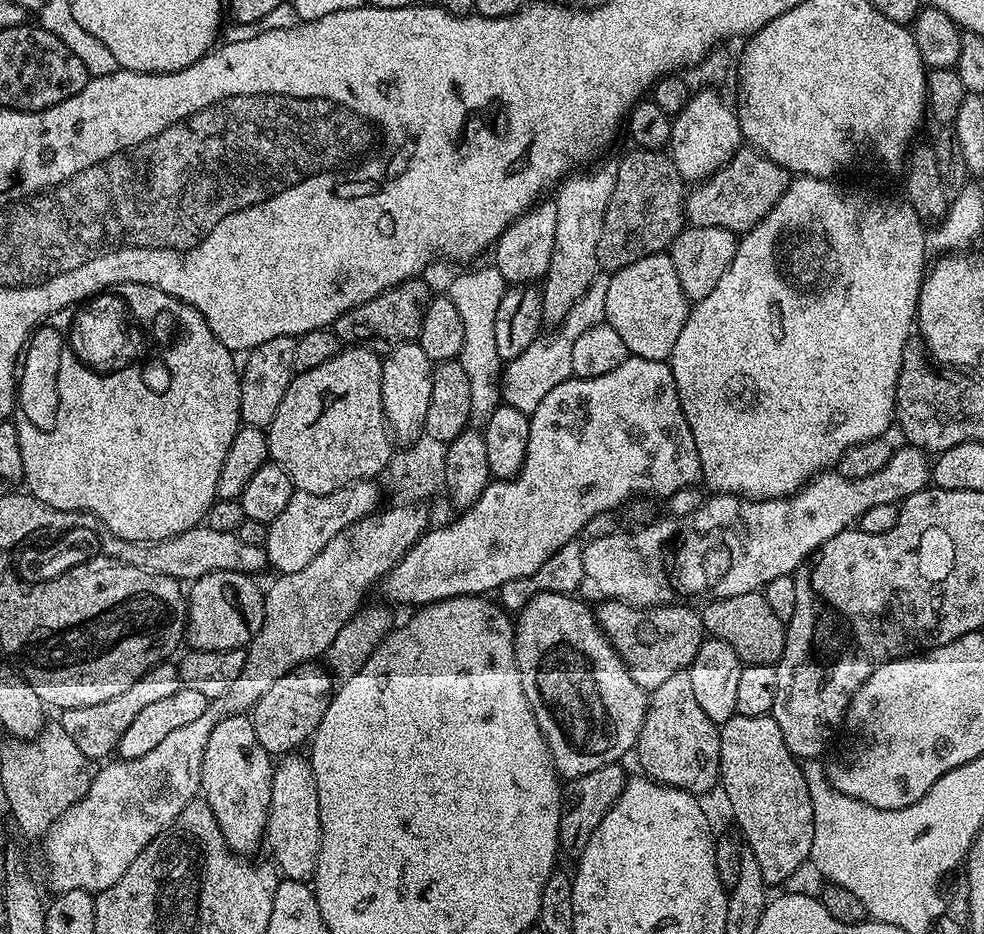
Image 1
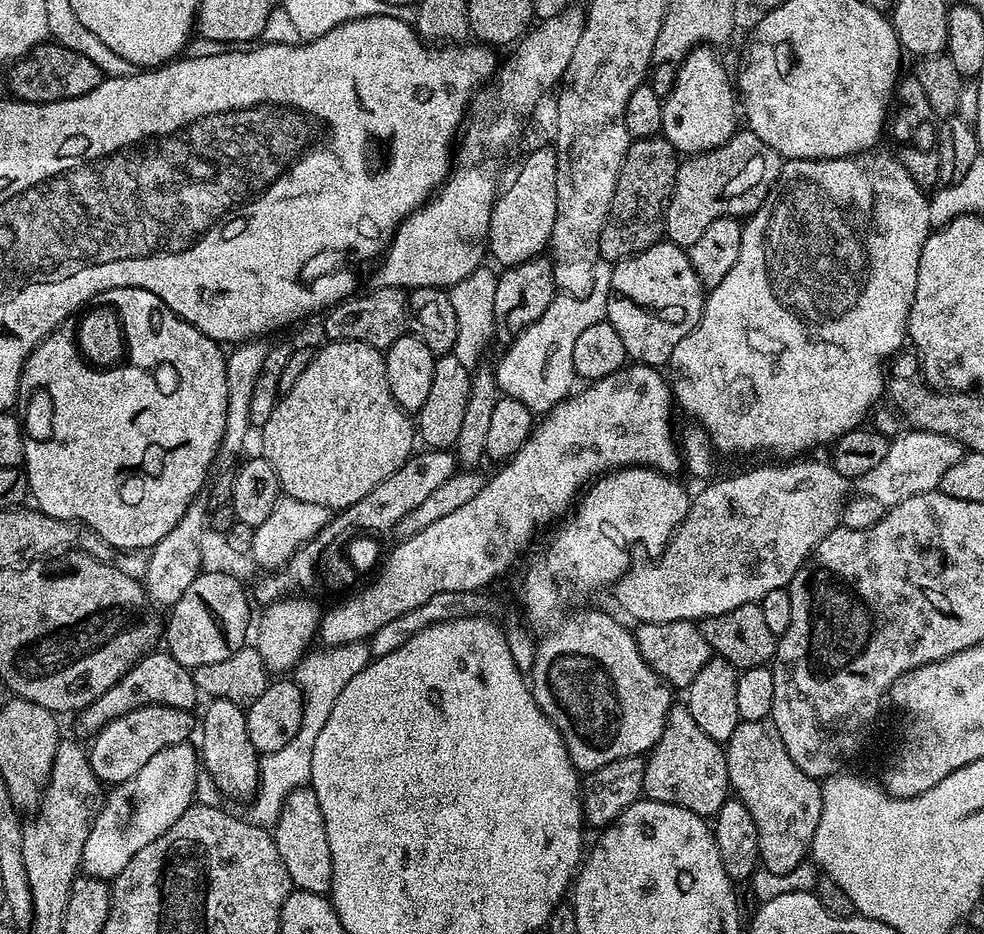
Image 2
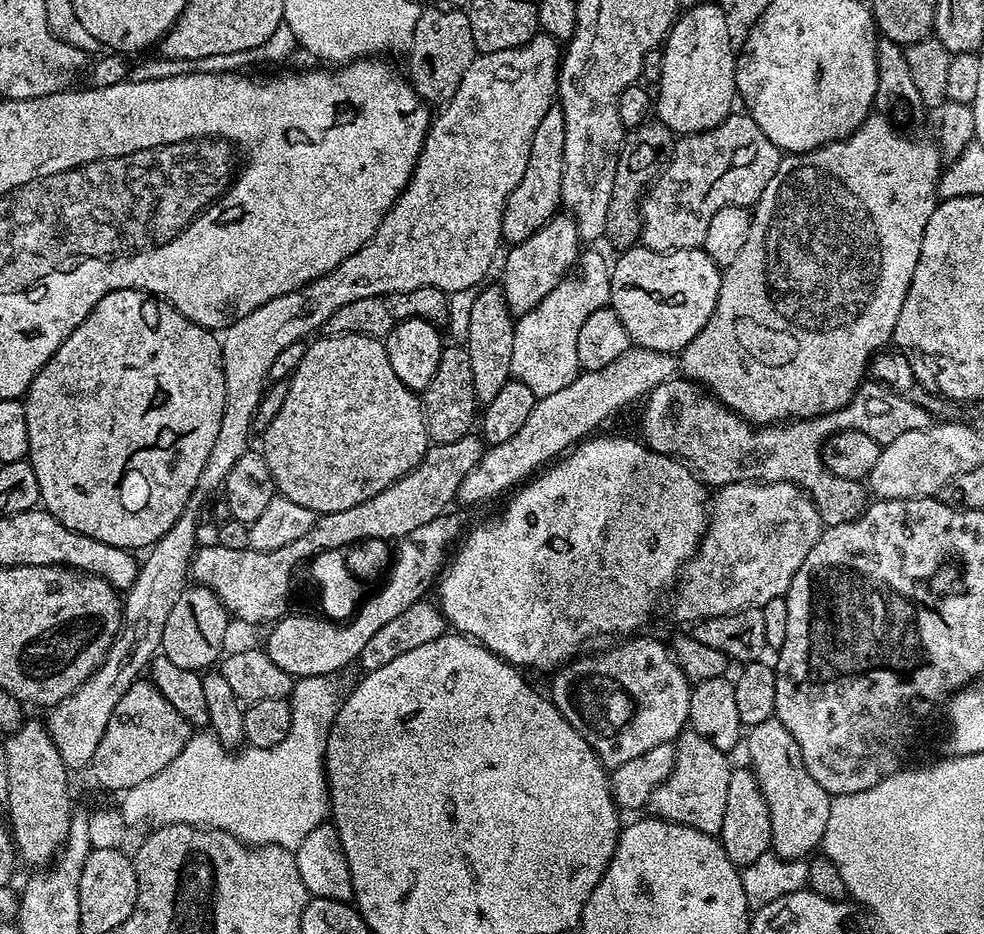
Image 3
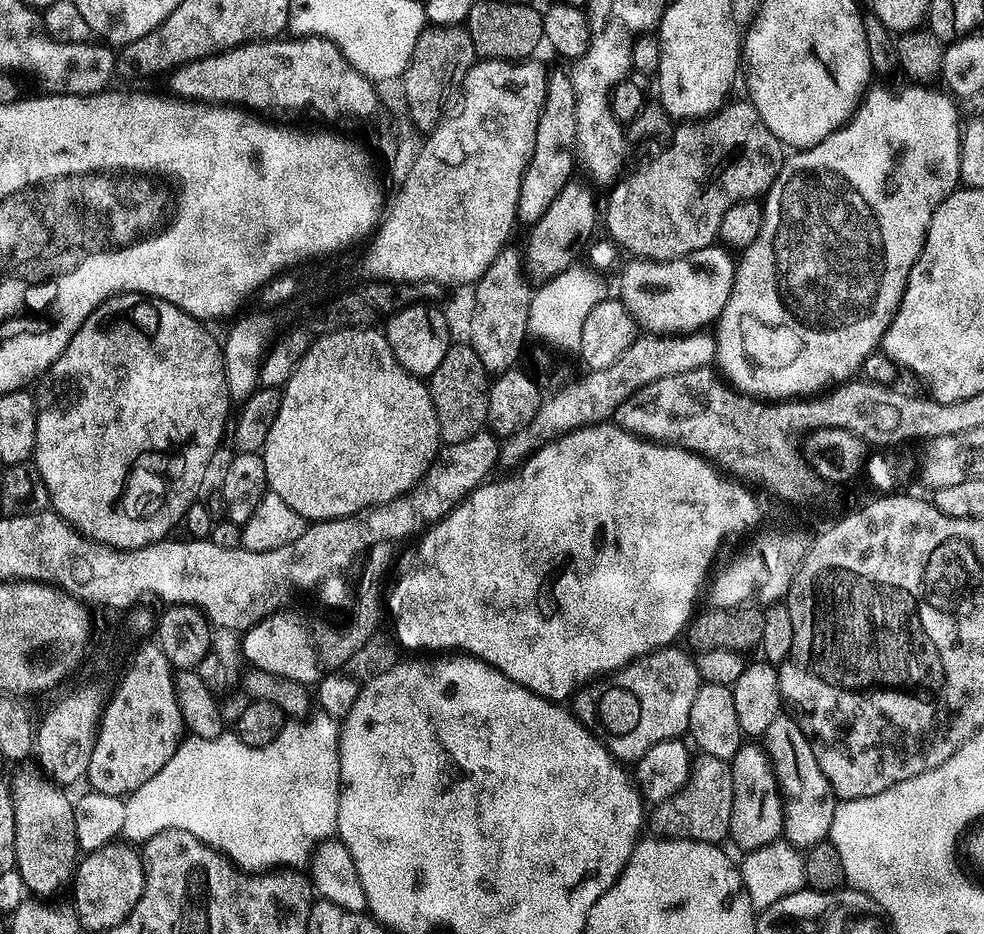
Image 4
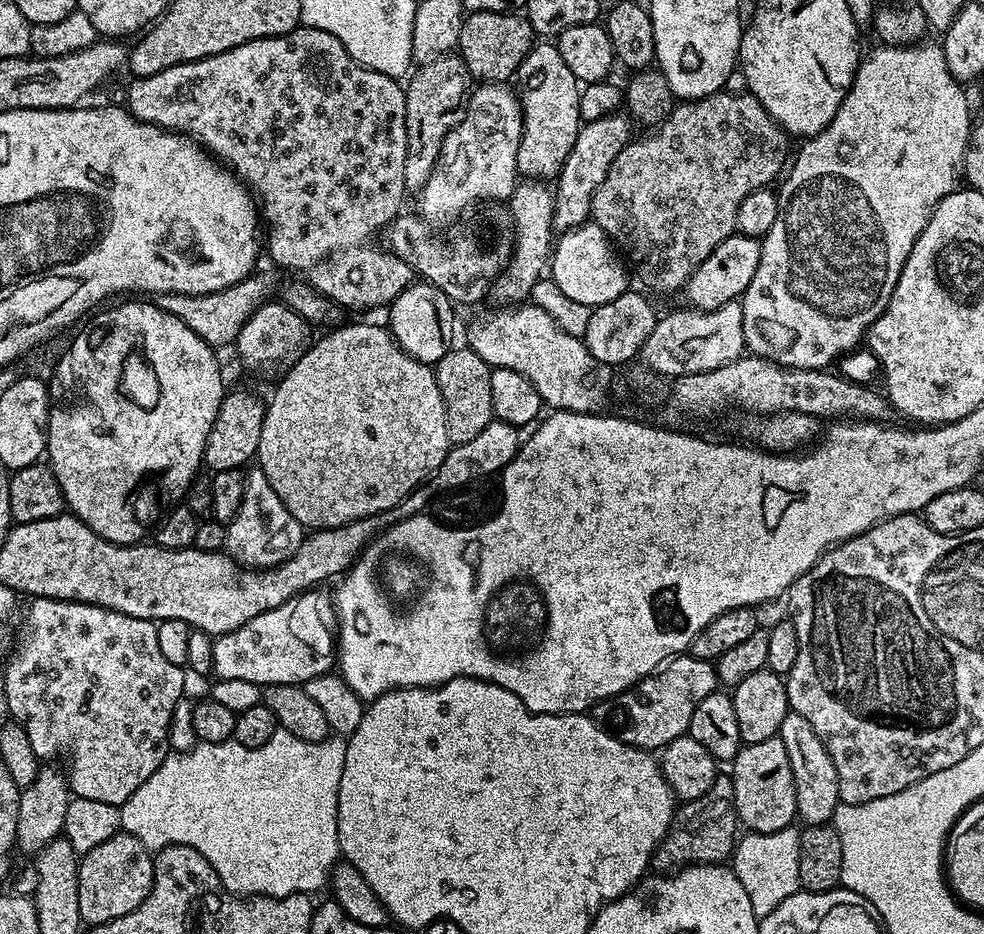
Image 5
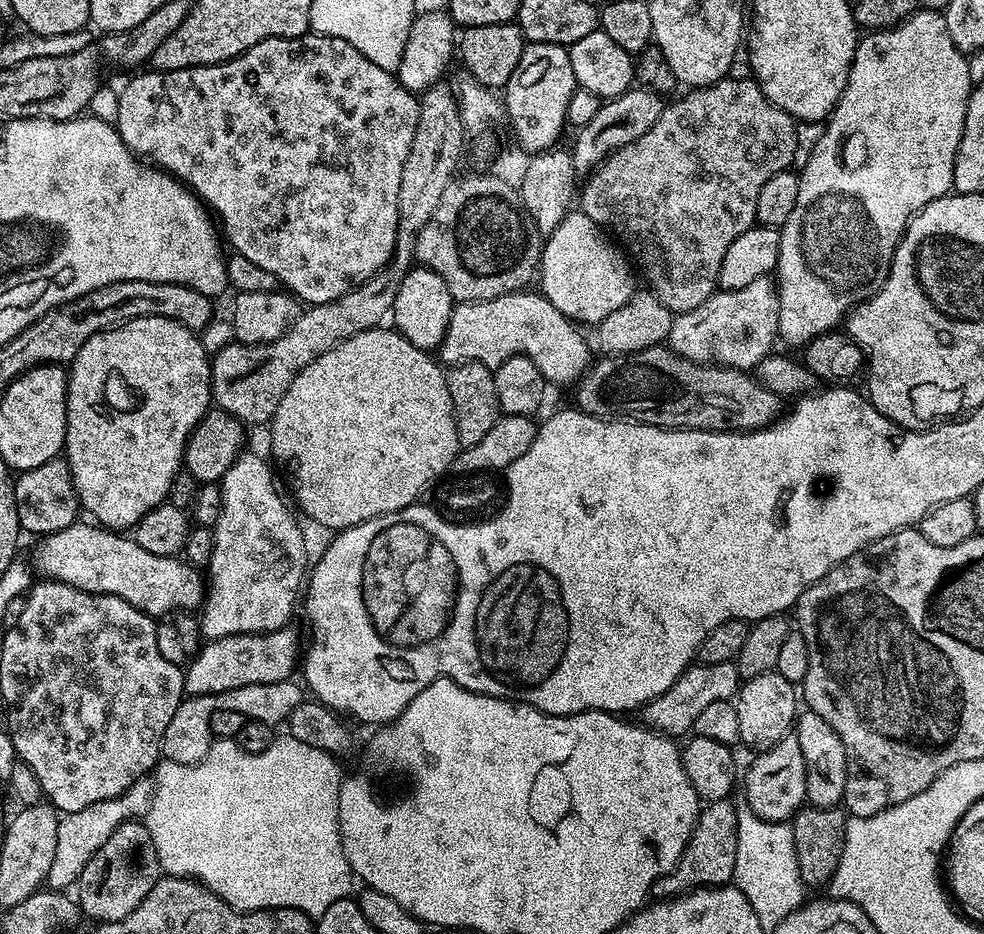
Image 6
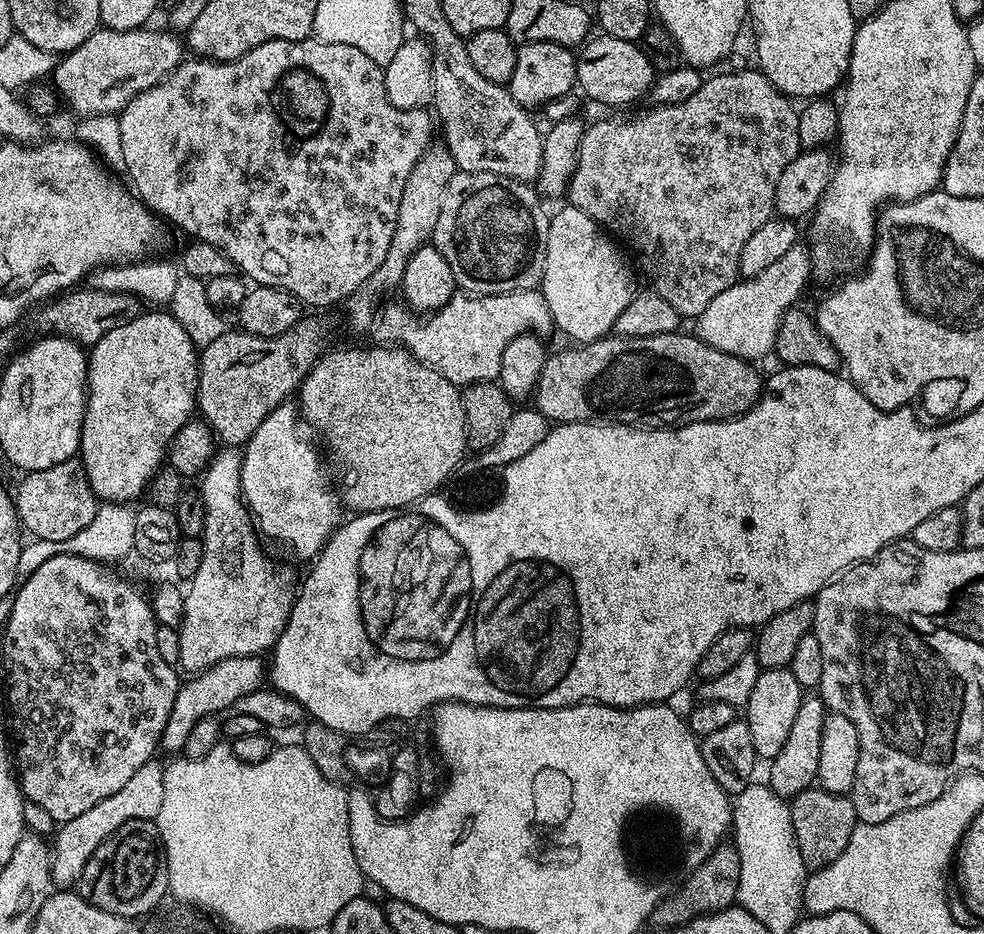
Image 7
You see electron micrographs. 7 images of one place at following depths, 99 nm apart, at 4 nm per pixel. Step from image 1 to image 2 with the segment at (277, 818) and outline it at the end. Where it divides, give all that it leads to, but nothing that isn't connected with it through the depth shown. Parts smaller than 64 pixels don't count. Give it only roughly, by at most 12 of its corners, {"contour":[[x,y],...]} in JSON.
{"contour":[[311,786],[274,825],[293,889],[327,893],[332,858]]}

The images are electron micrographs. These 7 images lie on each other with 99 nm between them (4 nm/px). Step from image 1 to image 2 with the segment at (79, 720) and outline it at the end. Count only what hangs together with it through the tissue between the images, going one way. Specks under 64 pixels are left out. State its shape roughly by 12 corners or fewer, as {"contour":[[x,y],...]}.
{"contour":[[147,652],[117,684],[81,708],[82,731],[151,704],[192,710],[192,669]]}

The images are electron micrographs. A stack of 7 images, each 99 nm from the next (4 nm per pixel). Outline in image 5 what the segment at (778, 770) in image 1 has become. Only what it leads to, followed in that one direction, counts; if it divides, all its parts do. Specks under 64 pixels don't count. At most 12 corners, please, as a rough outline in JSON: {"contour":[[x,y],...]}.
{"contour":[[788,711],[779,734],[793,770],[796,815],[827,824],[838,770],[814,726]]}

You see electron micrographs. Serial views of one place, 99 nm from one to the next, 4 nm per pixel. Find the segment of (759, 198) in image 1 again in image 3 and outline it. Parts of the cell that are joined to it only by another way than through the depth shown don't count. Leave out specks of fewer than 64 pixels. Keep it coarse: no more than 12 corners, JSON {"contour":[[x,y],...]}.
{"contour":[[747,114],[684,134],[640,206],[655,252],[701,247],[781,149]]}

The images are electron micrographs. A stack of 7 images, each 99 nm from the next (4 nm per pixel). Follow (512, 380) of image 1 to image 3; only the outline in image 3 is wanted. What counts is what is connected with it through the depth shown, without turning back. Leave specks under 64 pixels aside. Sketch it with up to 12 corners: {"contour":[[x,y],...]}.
{"contour":[[585,251],[515,321],[512,374],[538,398],[582,369],[578,334],[610,301],[609,261]]}

